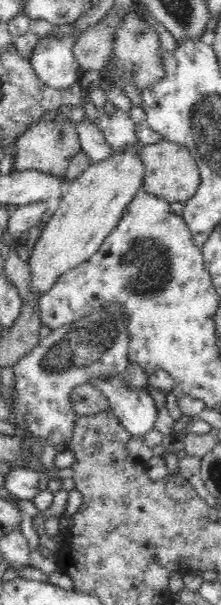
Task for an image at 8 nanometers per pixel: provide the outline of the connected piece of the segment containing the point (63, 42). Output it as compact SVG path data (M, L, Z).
M44 35L41 38L37 49L33 52L34 55L32 55L30 63L33 65L34 71L37 73L39 79L42 80L42 83L45 83L48 87L63 91L77 87L82 73L74 56L76 43L78 41L75 35L69 35L60 39Z

